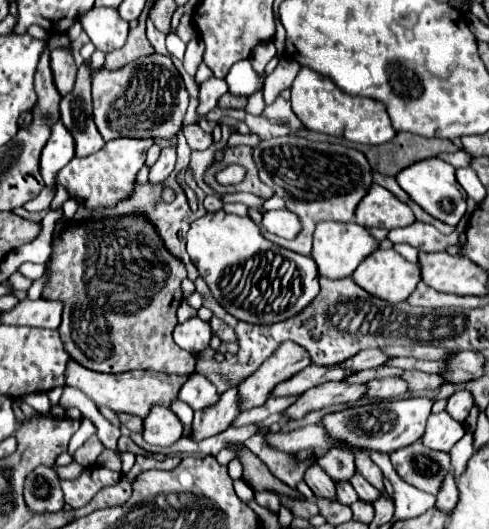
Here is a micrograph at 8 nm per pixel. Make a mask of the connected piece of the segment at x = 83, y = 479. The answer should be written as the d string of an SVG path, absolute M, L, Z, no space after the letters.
M87 468L77 480L63 480L61 488L65 494L65 502L71 508L81 508L85 506L101 488L117 484L119 482L119 472L107 470L107 468Z

